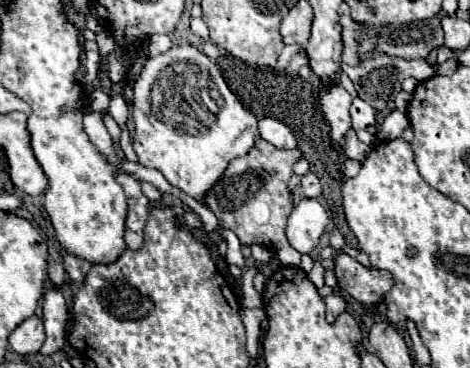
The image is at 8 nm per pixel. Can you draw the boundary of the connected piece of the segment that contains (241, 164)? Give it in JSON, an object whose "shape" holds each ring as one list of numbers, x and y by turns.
{"shape":[[258,138,252,152,232,160,224,176,206,192,202,200,204,206,218,218,218,226,232,230,240,238,240,244,262,244,270,248,282,266,290,268,300,268,300,254,290,248,284,236,286,218,294,208,294,192,288,188,288,180,294,174,292,164,298,158,302,158,298,148,280,150]]}

